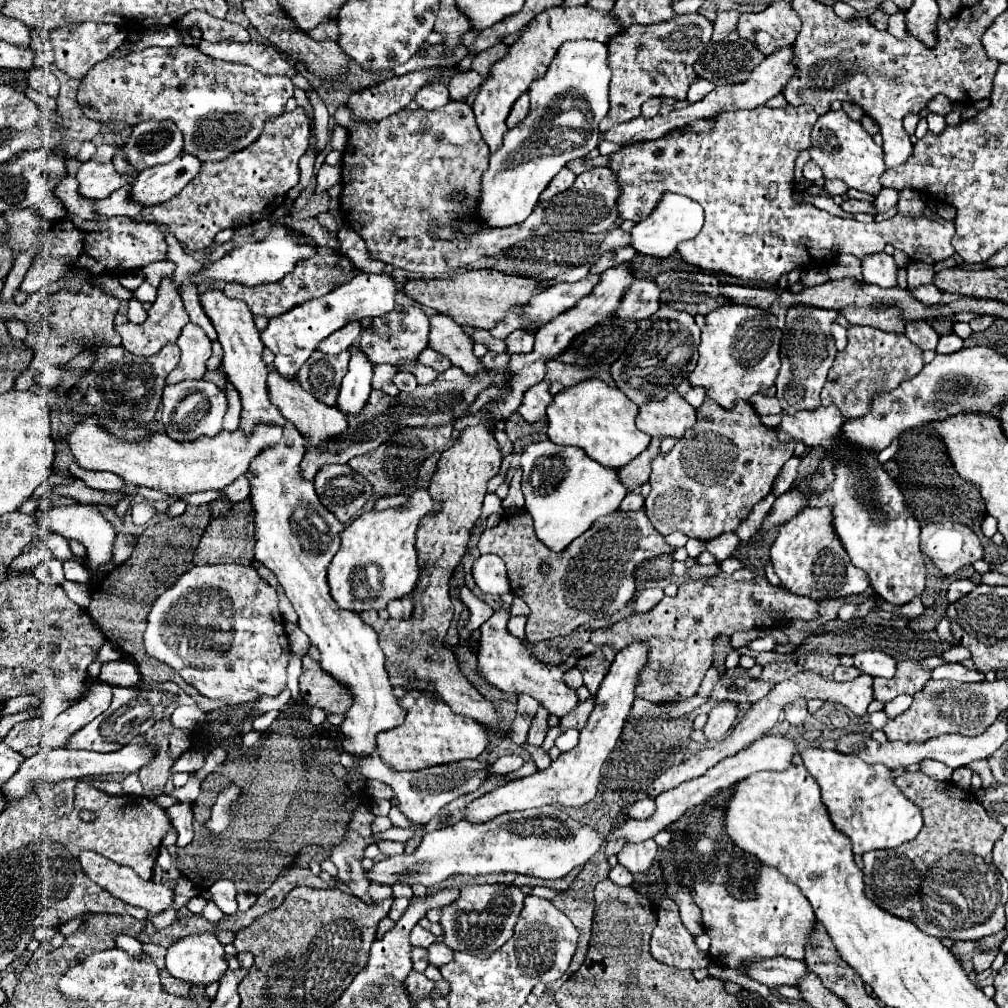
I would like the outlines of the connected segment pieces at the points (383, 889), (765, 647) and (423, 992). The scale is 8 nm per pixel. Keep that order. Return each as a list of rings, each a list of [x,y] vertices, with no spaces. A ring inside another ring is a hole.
[[[372,883],[370,885],[370,897],[374,899],[374,901],[382,901],[382,899],[388,899],[388,897],[392,897],[392,889],[390,889],[390,885],[378,885],[378,883]]]
[[[770,635],[764,639],[756,639],[748,645],[748,649],[752,649],[752,651],[774,651],[774,647],[776,647],[776,641]]]
[[[414,971],[406,977],[404,983],[406,983],[406,993],[408,993],[408,997],[410,997],[412,1003],[428,999],[430,991],[434,987],[434,983],[424,973],[414,973]]]

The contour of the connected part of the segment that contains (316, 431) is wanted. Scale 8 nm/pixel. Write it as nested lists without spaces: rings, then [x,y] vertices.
[[[270,371],[268,375],[268,389],[270,389],[270,401],[280,409],[282,417],[286,421],[292,421],[294,427],[310,439],[310,445],[312,447],[320,447],[328,441],[332,441],[334,437],[340,437],[342,433],[346,433],[348,429],[348,419],[342,417],[342,413],[338,413],[336,407],[328,407],[328,405],[322,405],[318,399],[310,397],[310,393],[306,393],[300,385],[298,385],[298,379],[294,381],[282,381],[278,377],[278,373]]]

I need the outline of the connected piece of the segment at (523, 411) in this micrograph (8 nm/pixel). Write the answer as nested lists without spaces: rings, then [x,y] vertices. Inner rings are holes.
[[[542,381],[532,385],[526,393],[524,393],[524,401],[518,407],[518,413],[528,421],[534,423],[540,417],[546,415],[546,405],[552,403],[552,395],[550,395],[550,383]]]

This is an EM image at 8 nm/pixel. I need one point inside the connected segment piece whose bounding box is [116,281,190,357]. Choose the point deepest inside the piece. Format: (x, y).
(167, 316)

